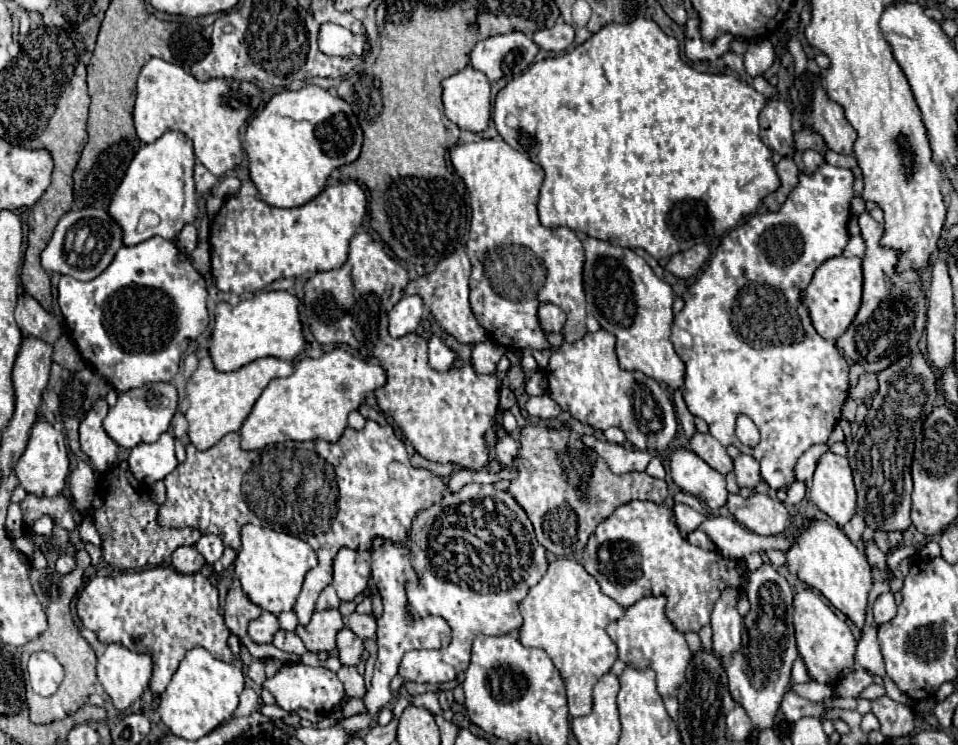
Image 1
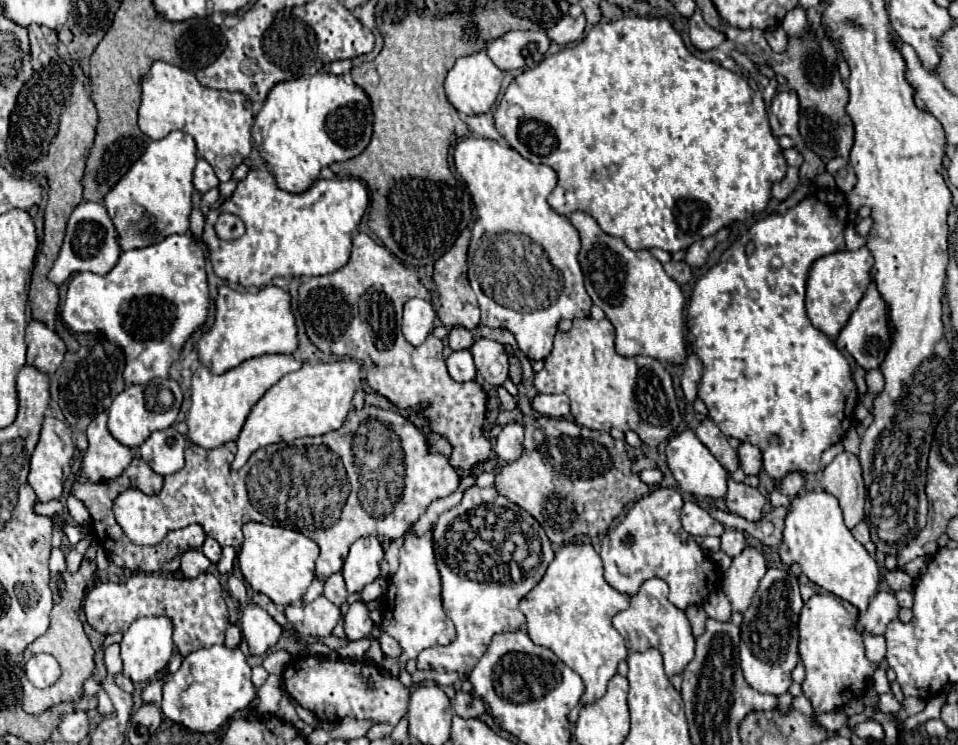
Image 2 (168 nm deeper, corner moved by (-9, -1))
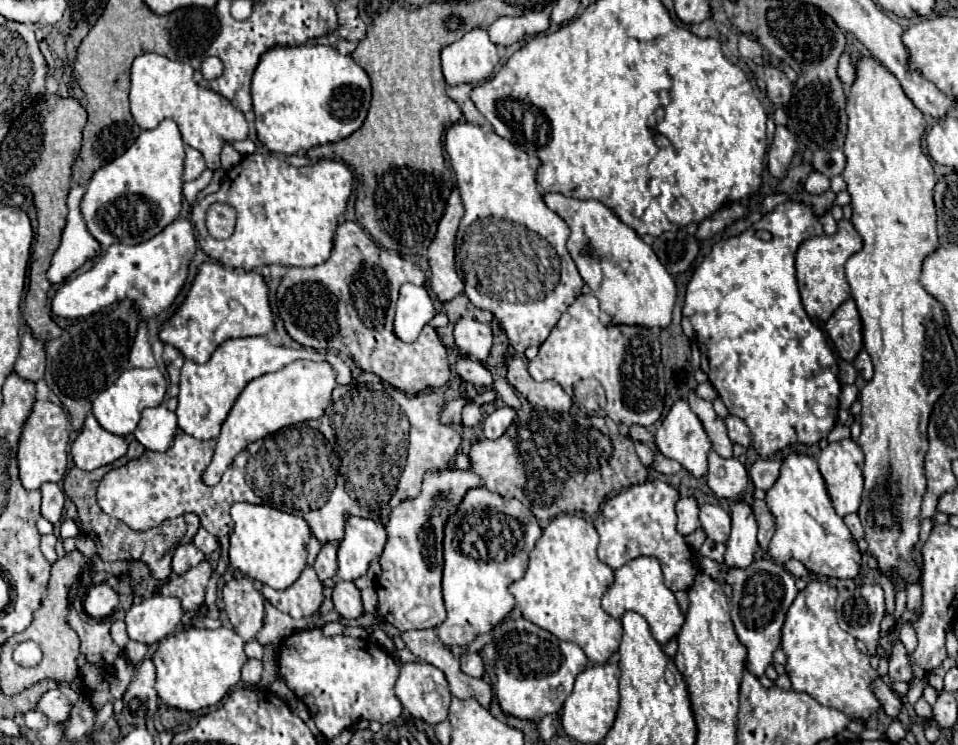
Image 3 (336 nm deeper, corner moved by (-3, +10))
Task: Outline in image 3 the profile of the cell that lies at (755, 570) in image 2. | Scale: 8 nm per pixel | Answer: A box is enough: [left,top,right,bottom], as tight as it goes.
[725,500,757,568]

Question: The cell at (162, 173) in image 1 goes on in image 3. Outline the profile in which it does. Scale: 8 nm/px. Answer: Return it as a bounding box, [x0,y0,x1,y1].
[81,120,185,246]

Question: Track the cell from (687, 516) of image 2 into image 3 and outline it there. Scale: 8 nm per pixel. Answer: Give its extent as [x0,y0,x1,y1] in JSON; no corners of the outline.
[677,498,699,536]

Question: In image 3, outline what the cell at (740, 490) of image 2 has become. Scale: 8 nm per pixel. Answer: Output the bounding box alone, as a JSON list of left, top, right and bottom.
[707,452,749,500]

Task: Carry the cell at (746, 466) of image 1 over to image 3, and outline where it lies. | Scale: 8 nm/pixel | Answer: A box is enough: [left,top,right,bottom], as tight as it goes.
[725,414,751,448]

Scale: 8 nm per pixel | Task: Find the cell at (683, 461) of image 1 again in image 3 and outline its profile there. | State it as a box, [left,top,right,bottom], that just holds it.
[655,400,711,478]

